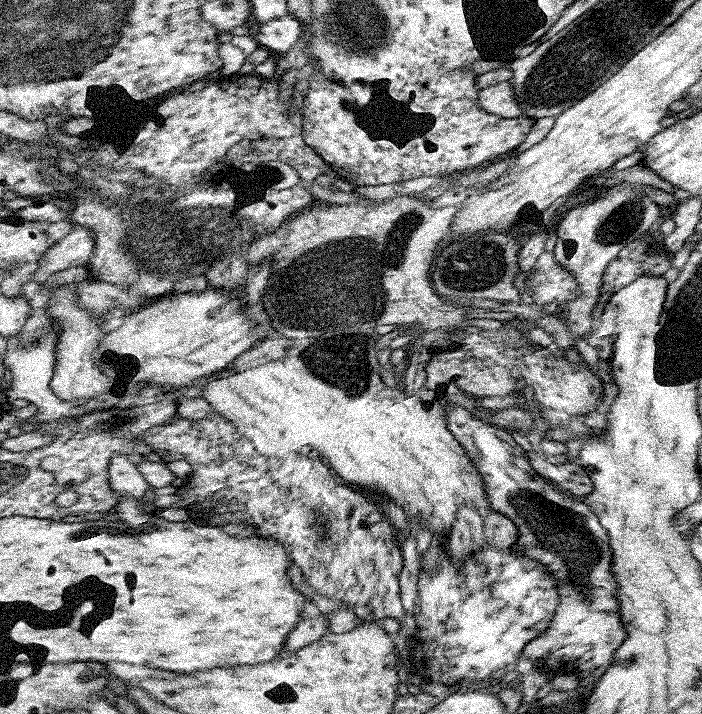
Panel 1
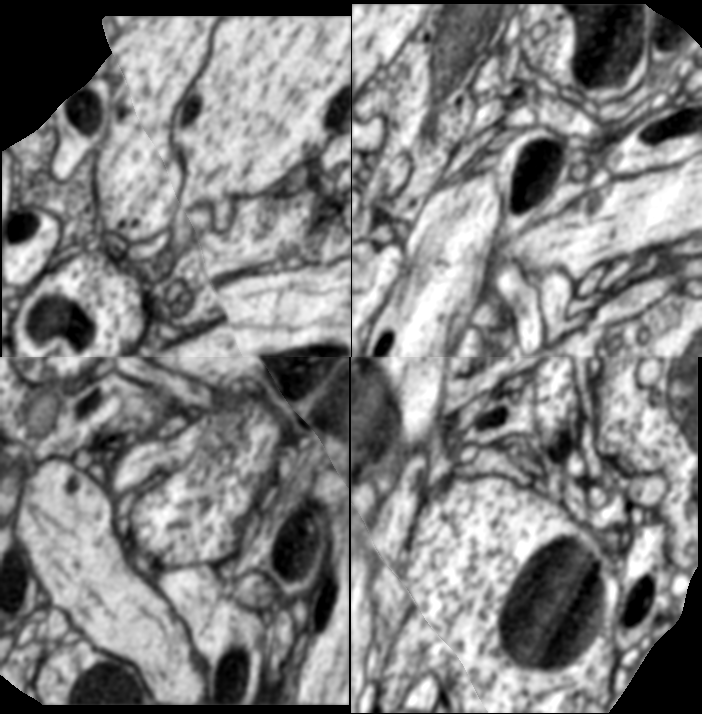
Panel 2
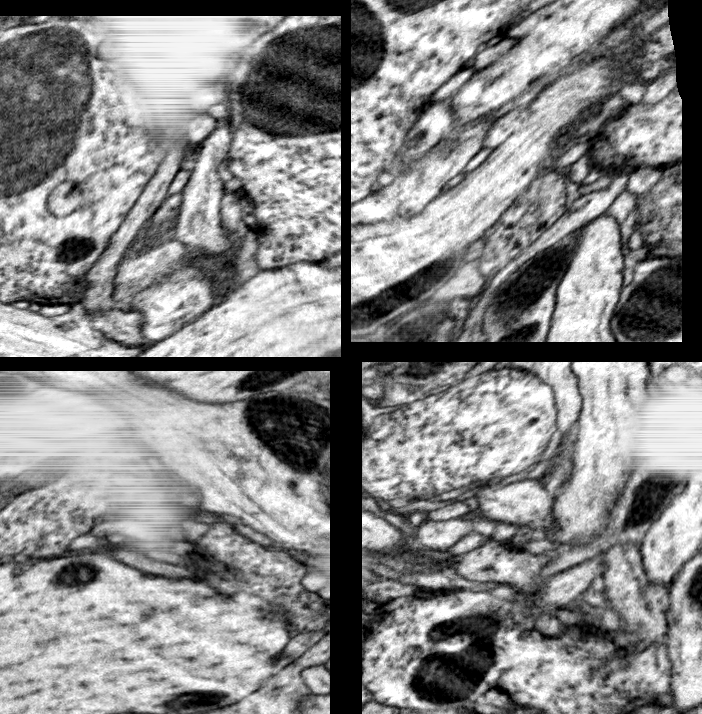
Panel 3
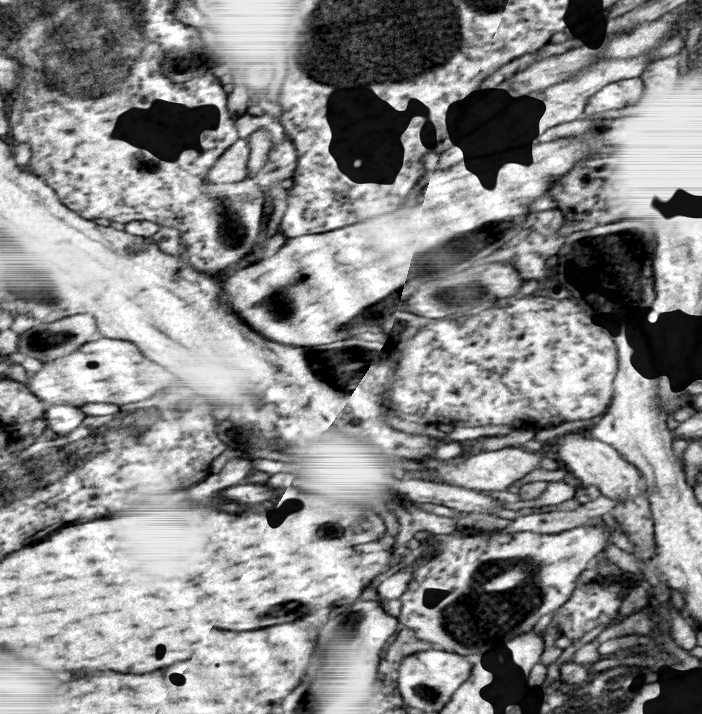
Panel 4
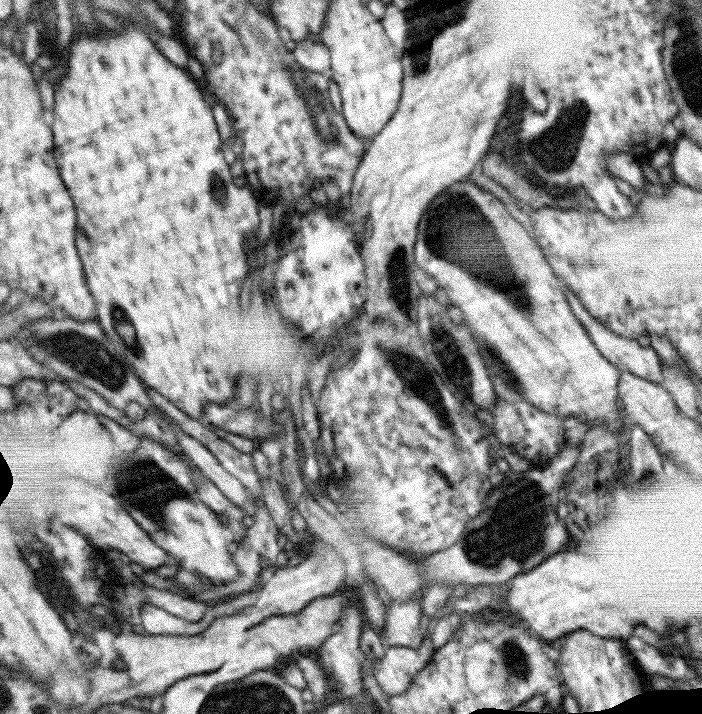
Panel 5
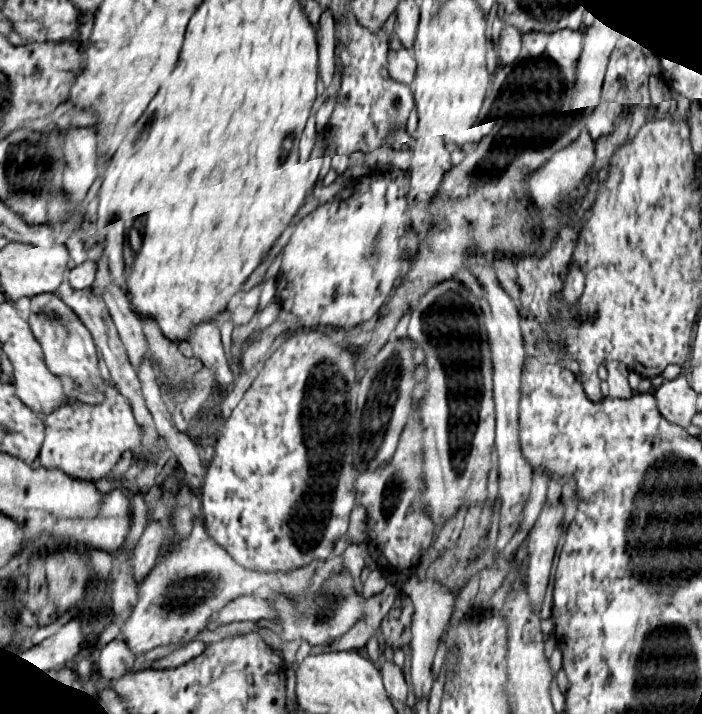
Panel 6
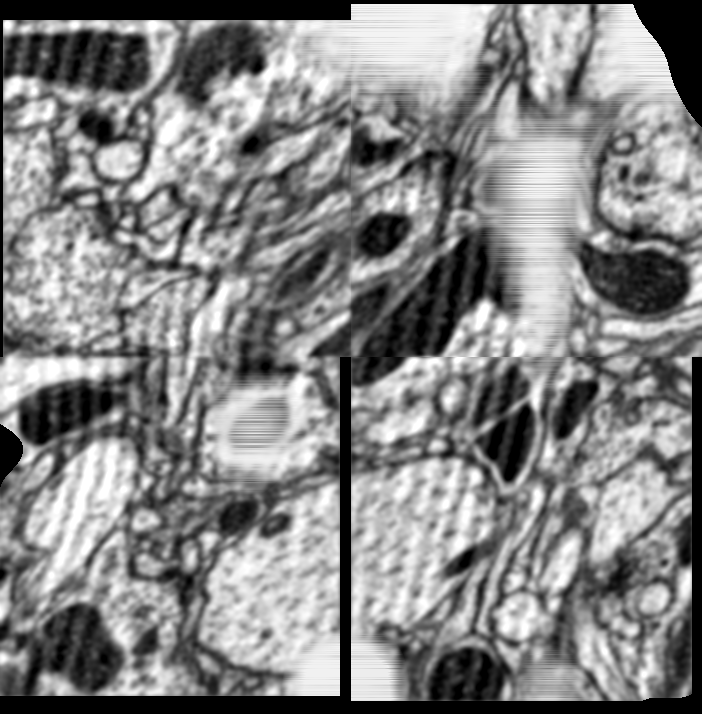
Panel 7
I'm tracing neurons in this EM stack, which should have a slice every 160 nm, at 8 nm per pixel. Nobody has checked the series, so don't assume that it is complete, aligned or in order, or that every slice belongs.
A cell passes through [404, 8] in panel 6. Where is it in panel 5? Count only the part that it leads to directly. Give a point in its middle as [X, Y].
[298, 12]

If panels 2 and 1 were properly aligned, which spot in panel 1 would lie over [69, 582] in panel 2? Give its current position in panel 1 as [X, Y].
[664, 436]

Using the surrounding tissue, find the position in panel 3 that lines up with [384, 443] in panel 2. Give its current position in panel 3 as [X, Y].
[320, 315]

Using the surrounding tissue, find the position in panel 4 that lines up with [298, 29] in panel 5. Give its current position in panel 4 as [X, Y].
[36, 434]

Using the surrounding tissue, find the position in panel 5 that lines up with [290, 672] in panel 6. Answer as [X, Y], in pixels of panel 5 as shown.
[520, 604]

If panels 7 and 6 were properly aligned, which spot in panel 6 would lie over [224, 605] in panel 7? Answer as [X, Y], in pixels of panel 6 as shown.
[284, 42]

